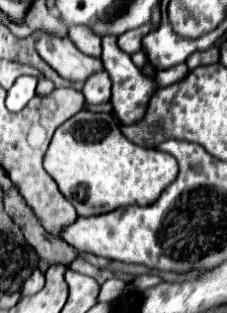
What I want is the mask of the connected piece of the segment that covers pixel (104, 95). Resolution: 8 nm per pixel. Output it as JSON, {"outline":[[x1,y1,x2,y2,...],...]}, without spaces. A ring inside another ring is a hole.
{"outline":[[95,72,85,80,83,86,83,96,87,104,101,104,107,102,111,98,111,80,107,76,107,72]]}

